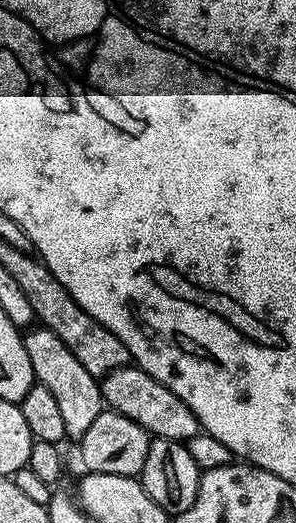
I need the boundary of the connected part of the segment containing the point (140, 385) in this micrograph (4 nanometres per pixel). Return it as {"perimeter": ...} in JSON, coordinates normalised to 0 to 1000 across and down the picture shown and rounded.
{"perimeter":[[[463,702],[395,706],[341,723],[338,734],[348,769],[382,788],[446,801],[446,809],[473,809],[473,816],[486,816],[486,824],[507,830],[510,837],[551,836],[625,847],[645,843],[676,824],[662,793],[649,793],[635,771],[622,771],[608,755],[568,748],[554,732],[514,725],[514,717],[500,717],[480,706]]]}

